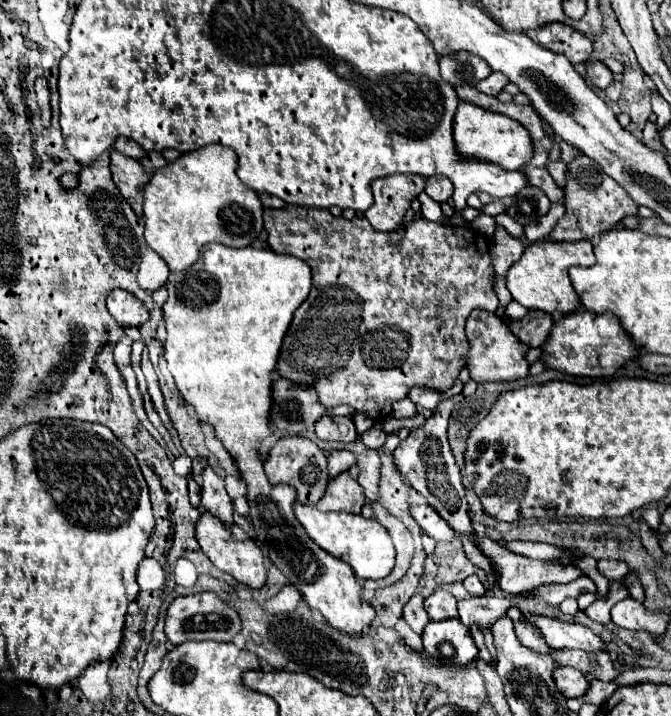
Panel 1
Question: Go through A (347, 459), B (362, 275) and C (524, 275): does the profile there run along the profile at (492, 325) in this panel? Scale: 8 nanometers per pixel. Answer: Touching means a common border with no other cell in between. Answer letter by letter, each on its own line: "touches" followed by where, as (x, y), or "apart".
A: apart
B: touches (465, 332)
C: apart

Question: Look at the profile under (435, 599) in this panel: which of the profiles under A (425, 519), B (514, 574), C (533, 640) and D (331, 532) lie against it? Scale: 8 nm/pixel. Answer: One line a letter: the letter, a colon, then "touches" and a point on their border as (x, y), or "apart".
A: apart
B: apart
C: apart
D: apart

